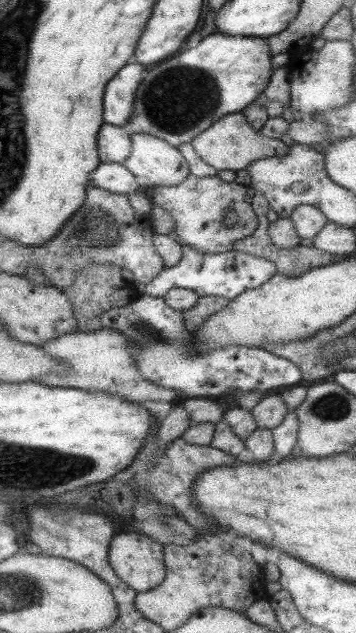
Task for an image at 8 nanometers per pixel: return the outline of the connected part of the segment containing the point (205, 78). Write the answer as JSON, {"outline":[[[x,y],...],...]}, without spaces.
{"outline":[[[223,33],[207,35],[197,47],[187,47],[187,51],[142,73],[142,83],[135,92],[135,107],[127,127],[135,133],[160,137],[175,147],[181,143],[191,143],[195,136],[211,127],[221,117],[241,112],[244,107],[256,101],[269,85],[275,70],[271,62],[272,56],[268,38],[230,36]]]}

